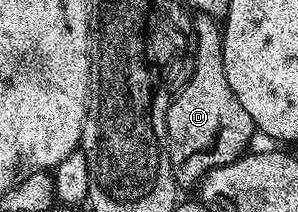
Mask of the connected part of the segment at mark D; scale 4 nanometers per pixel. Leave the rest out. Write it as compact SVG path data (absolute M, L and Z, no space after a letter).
M197 16L192 21L192 33L196 37L194 69L190 79L181 85L168 102L166 127L170 163L181 190L199 186L212 168L230 164L243 157L252 141L254 126L246 107L238 103L230 79L226 79L224 66L224 31L215 17Z

